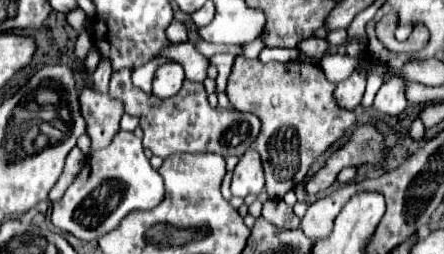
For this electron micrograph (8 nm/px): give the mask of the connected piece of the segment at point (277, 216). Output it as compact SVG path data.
M266 200L262 204L262 216L278 228L298 228L300 218L282 200Z

